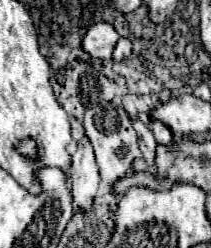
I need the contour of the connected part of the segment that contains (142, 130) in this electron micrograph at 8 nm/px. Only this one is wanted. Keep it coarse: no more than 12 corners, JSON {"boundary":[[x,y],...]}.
{"boundary":[[135,120],[139,150],[149,166],[155,164],[153,132],[141,120]]}

